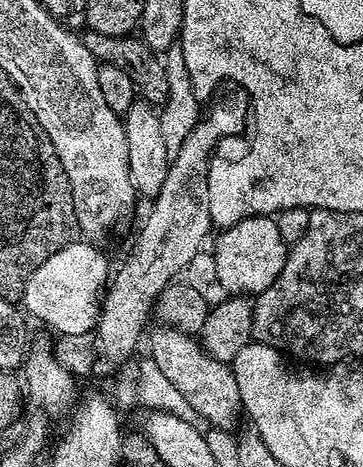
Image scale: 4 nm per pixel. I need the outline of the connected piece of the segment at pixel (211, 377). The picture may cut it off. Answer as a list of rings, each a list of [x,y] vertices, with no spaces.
[[[159,325],[156,328],[151,335],[149,359],[161,369],[166,380],[181,393],[181,396],[189,401],[189,405],[201,417],[205,417],[211,427],[234,428],[235,418],[241,415],[243,402],[237,389],[237,377],[230,366],[209,357],[202,344],[183,331],[166,325]]]

